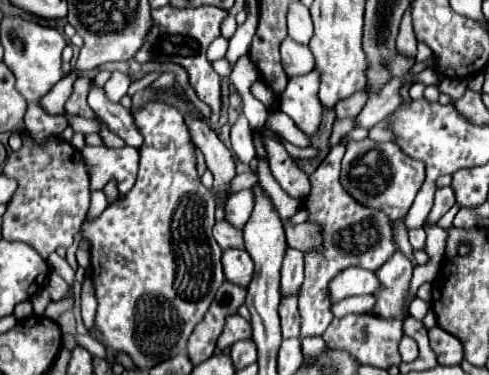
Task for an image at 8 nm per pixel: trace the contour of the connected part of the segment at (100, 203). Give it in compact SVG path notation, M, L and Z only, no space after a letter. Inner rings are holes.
M91 191L90 208L87 218L96 218L104 209L108 207L108 199L104 195L104 191Z

